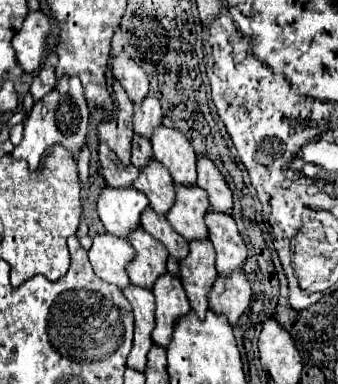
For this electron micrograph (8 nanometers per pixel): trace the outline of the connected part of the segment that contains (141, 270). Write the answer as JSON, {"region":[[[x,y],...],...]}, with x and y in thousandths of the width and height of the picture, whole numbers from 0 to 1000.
{"region":[[[420,594],[391,599],[391,615],[373,615],[373,620],[402,651],[396,677],[379,688],[385,734],[420,750],[450,750],[462,724],[479,708],[491,708],[497,651]]]}

